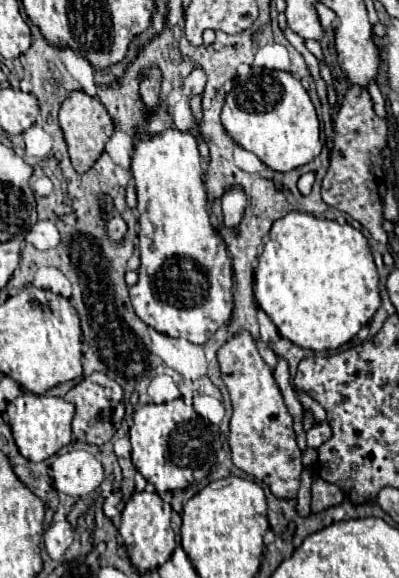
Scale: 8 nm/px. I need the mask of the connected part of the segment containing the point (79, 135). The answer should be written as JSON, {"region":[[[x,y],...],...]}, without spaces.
{"region":[[[72,92],[72,96],[68,96],[68,100],[64,100],[64,104],[62,104],[58,120],[60,120],[60,128],[64,132],[64,140],[68,144],[72,166],[78,174],[84,174],[102,156],[104,144],[112,136],[112,132],[114,132],[112,118],[108,116],[106,108],[102,106],[102,102],[98,98],[92,98],[86,92]]]}

